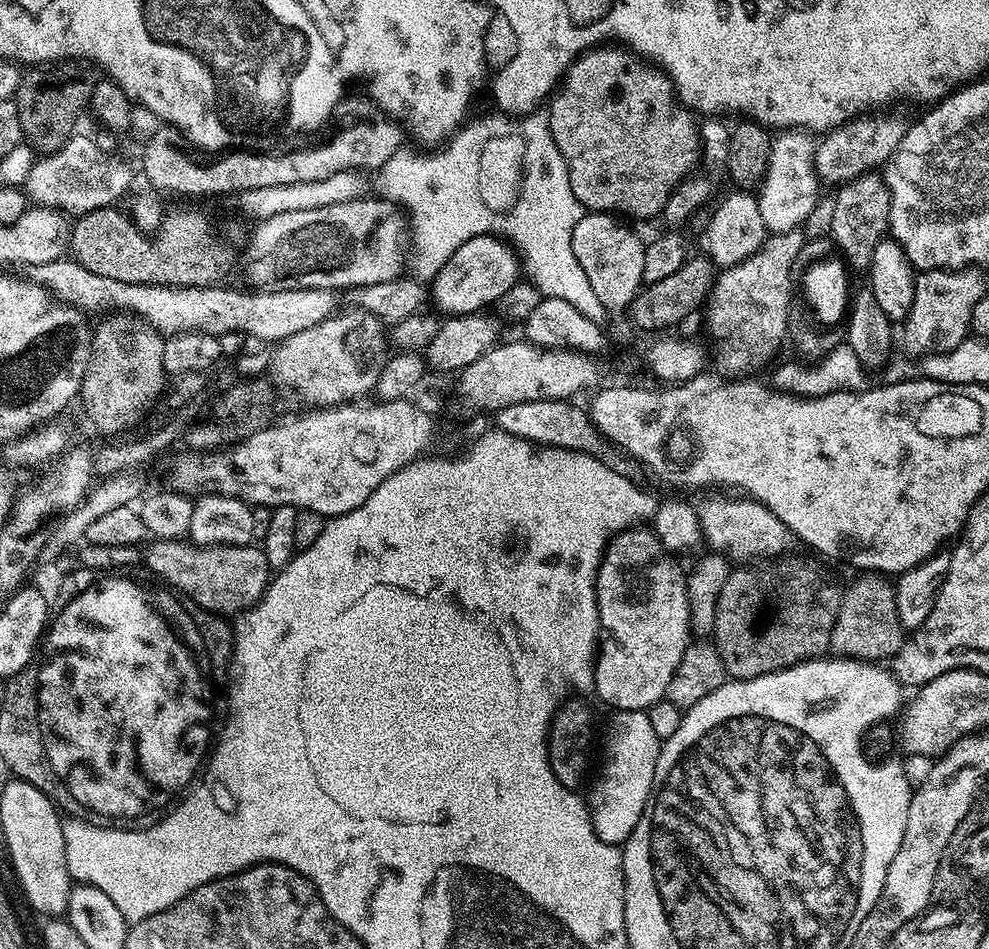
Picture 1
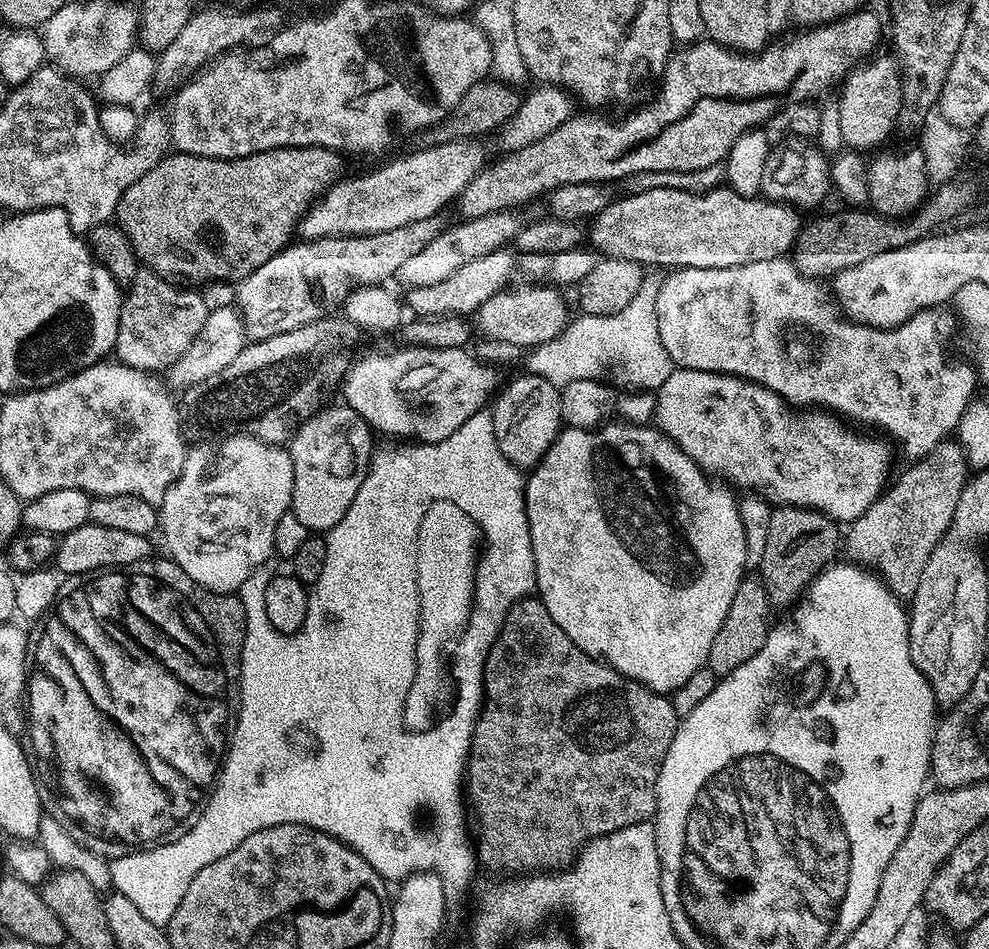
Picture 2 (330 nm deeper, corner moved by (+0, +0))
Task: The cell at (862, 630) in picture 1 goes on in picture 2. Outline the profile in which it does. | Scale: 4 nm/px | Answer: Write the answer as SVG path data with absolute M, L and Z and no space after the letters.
M959 439L943 440L930 454L911 463L908 469L877 498L857 520L847 525L842 536L842 552L851 563L867 568L878 574L895 596L901 601L911 601L918 590L918 582L922 582L922 570L926 570L926 562L930 562L930 554L936 549L936 544L943 536L948 535L948 527L954 518L954 510L958 510L958 502L962 498L962 490L970 475L968 454L964 451Z

